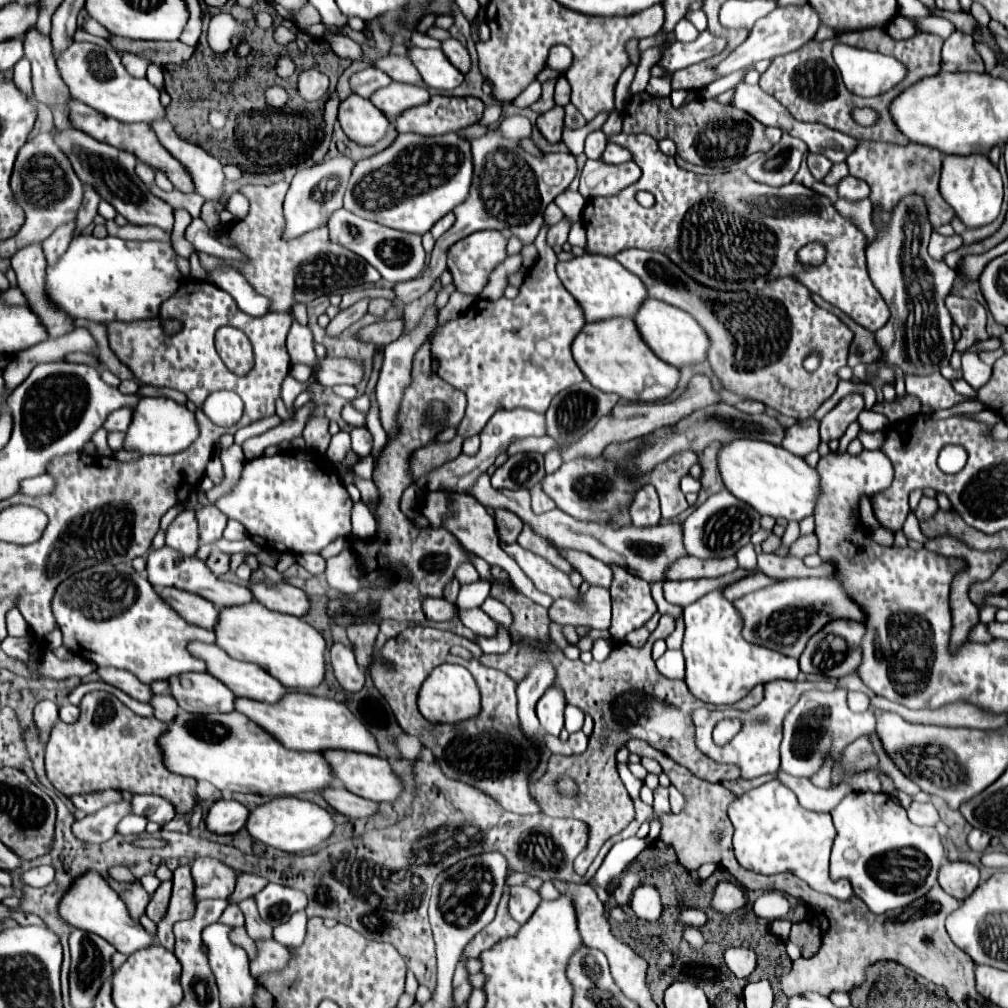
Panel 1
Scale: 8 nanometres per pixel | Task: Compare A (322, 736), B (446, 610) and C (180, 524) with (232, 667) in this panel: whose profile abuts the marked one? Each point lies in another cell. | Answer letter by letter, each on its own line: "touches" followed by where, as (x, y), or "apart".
A: touches (263, 700)
B: apart
C: apart

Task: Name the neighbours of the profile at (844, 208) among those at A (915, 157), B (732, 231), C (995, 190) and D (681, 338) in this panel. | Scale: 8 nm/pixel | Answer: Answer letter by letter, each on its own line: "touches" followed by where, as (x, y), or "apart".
A: touches (872, 211)
B: touches (850, 222)
C: apart
D: apart

